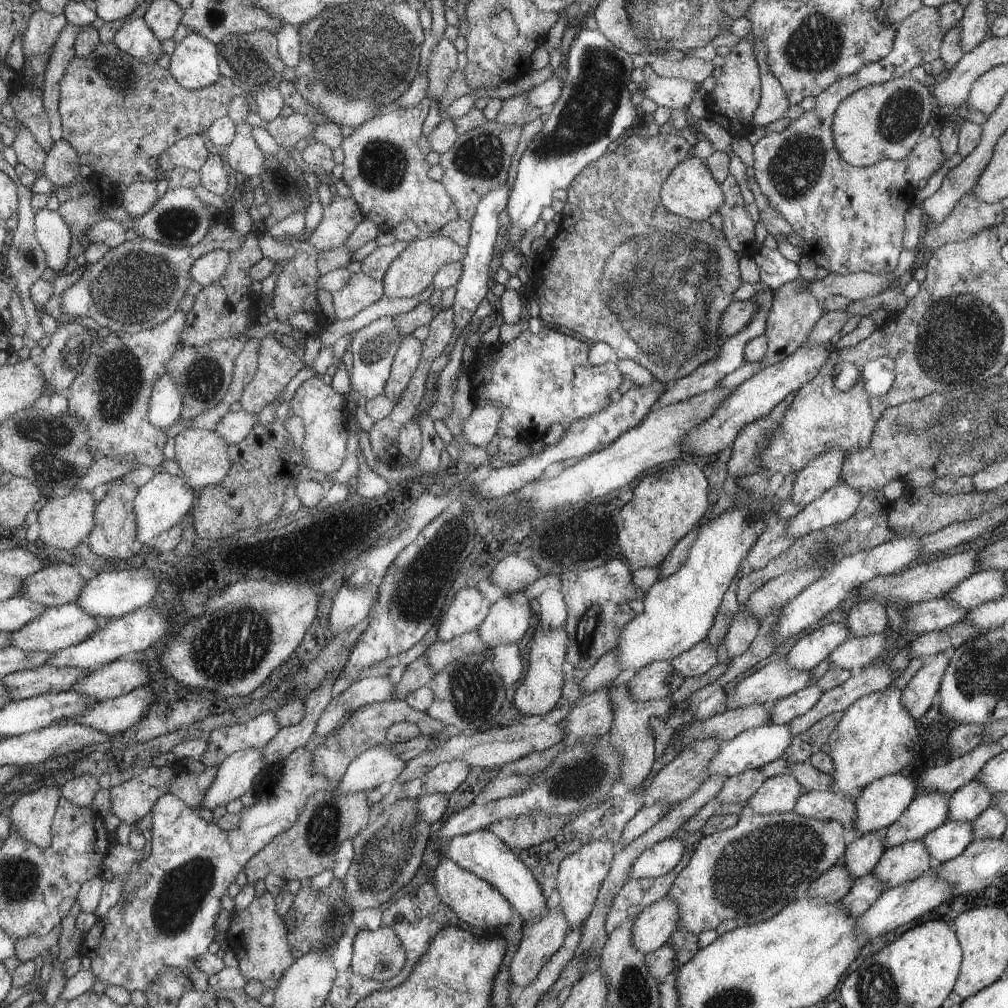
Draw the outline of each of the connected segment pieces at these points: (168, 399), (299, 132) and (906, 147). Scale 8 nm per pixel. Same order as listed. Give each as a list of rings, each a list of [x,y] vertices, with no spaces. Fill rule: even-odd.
[[[166,373],[153,387],[153,395],[149,401],[149,422],[168,430],[181,418],[184,400],[177,390],[177,383]]]
[[[294,113],[288,118],[279,115],[275,120],[268,121],[266,129],[280,146],[290,150],[303,138],[311,138],[314,122],[304,114]]]
[[[905,73],[847,97],[834,114],[833,138],[841,158],[854,167],[868,167],[886,159],[902,160],[917,147],[930,116],[930,90]]]

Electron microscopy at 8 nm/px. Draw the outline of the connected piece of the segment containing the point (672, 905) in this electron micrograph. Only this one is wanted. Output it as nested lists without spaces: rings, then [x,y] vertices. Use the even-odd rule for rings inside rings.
[[[662,898],[648,906],[638,917],[633,932],[634,946],[644,955],[665,946],[678,930],[681,907],[674,898]]]

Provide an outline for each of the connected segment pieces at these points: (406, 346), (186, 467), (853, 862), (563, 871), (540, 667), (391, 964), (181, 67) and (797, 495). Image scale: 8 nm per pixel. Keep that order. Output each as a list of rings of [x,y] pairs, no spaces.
[[[412,335],[405,336],[394,356],[390,376],[384,390],[386,398],[390,398],[390,400],[400,399],[402,392],[412,379],[414,370],[420,363],[420,356],[422,356],[420,340]]]
[[[188,428],[184,432],[180,432],[175,439],[174,461],[179,464],[182,476],[186,478],[190,487],[199,489],[200,487],[212,486],[212,484],[221,484],[225,481],[229,471],[233,469],[233,462],[229,456],[230,445],[220,435],[204,429]]]
[[[884,829],[866,835],[862,834],[855,842],[849,844],[840,863],[846,866],[846,870],[850,870],[852,878],[858,879],[872,873],[882,854],[886,852],[884,835]]]
[[[610,838],[592,840],[584,844],[573,854],[568,854],[558,868],[556,898],[558,904],[565,911],[566,919],[571,923],[572,928],[578,928],[584,920],[588,920],[596,905],[597,895],[601,891],[602,882],[609,875],[612,869],[613,860],[616,857],[616,844]]]
[[[540,622],[536,624],[534,637],[530,640],[530,652],[528,652],[528,668],[526,676],[522,678],[520,686],[514,693],[514,706],[520,715],[532,716],[533,714],[543,716],[550,713],[552,708],[562,698],[562,664],[564,664],[564,654],[568,645],[568,632],[563,627],[558,630],[546,630],[546,624]]]
[[[381,926],[376,932],[358,932],[353,944],[352,972],[377,982],[398,975],[407,957],[395,931],[392,926]]]
[[[196,32],[176,44],[169,72],[187,90],[199,90],[218,83],[218,48]]]
[[[840,447],[818,454],[806,469],[797,473],[791,502],[806,507],[822,497],[822,494],[833,489],[842,476],[842,466],[845,464],[846,457],[847,453]]]

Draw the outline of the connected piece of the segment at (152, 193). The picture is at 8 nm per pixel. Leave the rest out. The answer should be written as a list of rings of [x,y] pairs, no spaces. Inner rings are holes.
[[[156,181],[128,184],[126,190],[121,192],[120,199],[121,208],[124,208],[130,217],[145,216],[158,202]]]

